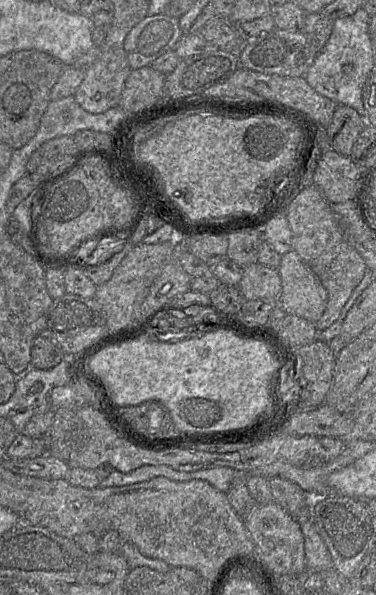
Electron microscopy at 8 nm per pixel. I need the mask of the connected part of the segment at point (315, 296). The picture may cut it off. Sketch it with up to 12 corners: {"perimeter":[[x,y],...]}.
{"perimeter":[[299,254],[282,255],[278,299],[287,315],[316,323],[327,290]]}

